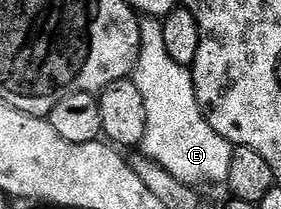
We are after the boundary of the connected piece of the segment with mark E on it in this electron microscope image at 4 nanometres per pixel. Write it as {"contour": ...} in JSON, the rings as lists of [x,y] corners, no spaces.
{"contour":[[[160,18],[141,19],[141,52],[131,78],[145,106],[145,136],[141,139],[145,159],[189,187],[200,188],[200,183],[224,184],[229,178],[234,146],[215,133],[205,119],[195,93],[192,70],[167,54]]]}

